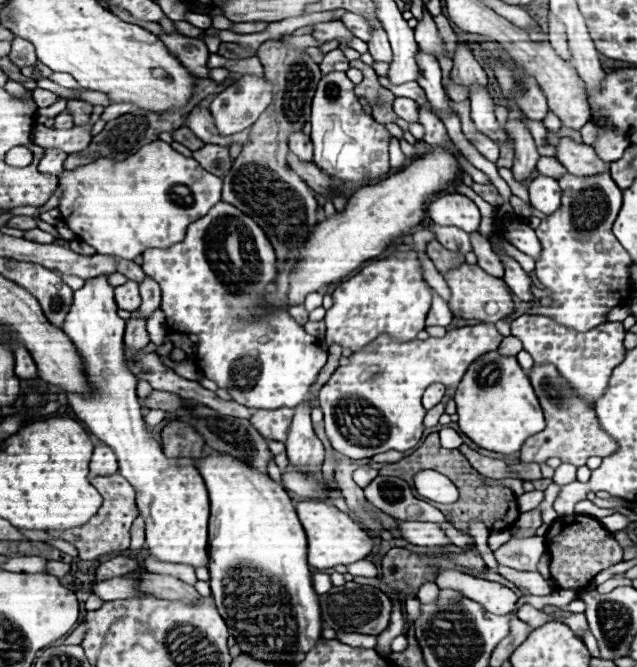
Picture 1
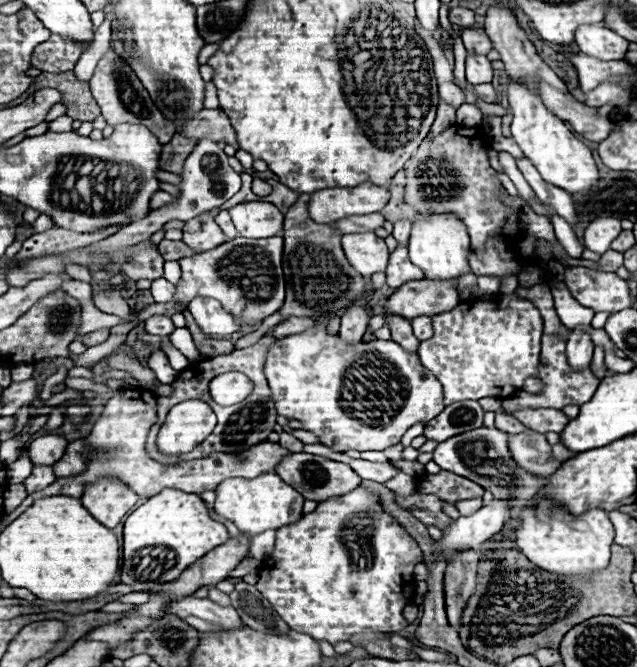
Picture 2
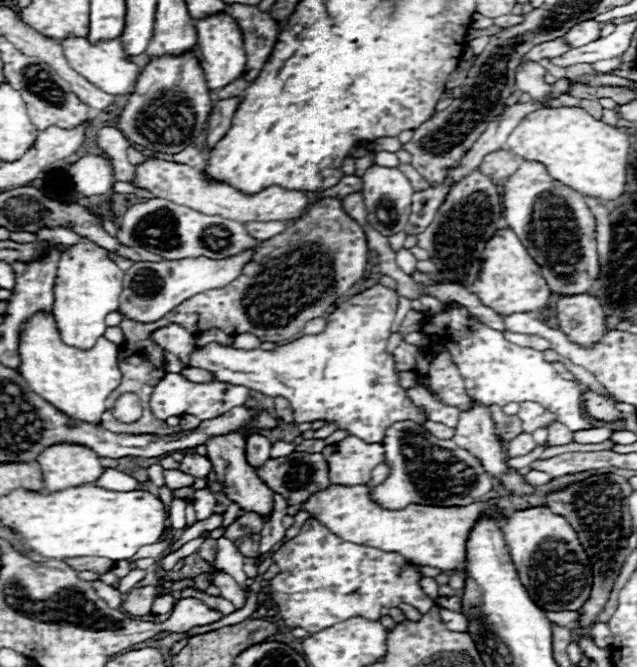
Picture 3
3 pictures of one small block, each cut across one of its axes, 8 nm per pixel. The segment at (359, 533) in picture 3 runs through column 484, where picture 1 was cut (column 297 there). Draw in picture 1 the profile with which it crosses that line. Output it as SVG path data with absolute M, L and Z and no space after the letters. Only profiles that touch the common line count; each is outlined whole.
M306 500L296 504L296 512L308 536L308 564L312 568L326 570L338 564L348 566L358 560L364 560L374 548L374 538L362 528L362 524L358 524L332 504L326 504L322 500Z

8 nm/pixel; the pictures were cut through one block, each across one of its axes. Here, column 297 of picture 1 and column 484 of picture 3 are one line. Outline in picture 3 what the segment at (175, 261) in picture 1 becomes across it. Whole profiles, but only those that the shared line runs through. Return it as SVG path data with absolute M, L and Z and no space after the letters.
M450 302L446 308L434 316L424 318L422 334L428 338L442 338L442 340L426 340L424 350L418 350L416 354L416 374L418 376L428 376L432 360L438 356L442 348L450 352L450 358L454 366L458 368L468 394L486 404L498 404L506 406L510 402L538 402L546 410L556 412L556 418L568 426L572 432L574 430L584 430L592 428L580 408L580 384L572 380L564 380L550 362L544 360L544 354L534 348L524 348L518 344L512 344L504 338L502 332L492 330L486 326L482 320L472 316L464 306Z

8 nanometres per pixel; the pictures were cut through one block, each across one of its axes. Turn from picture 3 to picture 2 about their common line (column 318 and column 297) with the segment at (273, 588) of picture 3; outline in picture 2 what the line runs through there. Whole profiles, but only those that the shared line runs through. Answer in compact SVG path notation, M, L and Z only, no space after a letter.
M358 486L344 496L332 496L332 500L320 502L314 512L304 514L296 524L278 528L274 552L264 560L256 588L272 602L272 608L292 630L336 644L346 642L364 630L384 634L404 630L408 622L402 616L402 608L414 594L414 582L410 580L418 562L422 562L418 542L398 524L394 516L384 510L378 494Z

